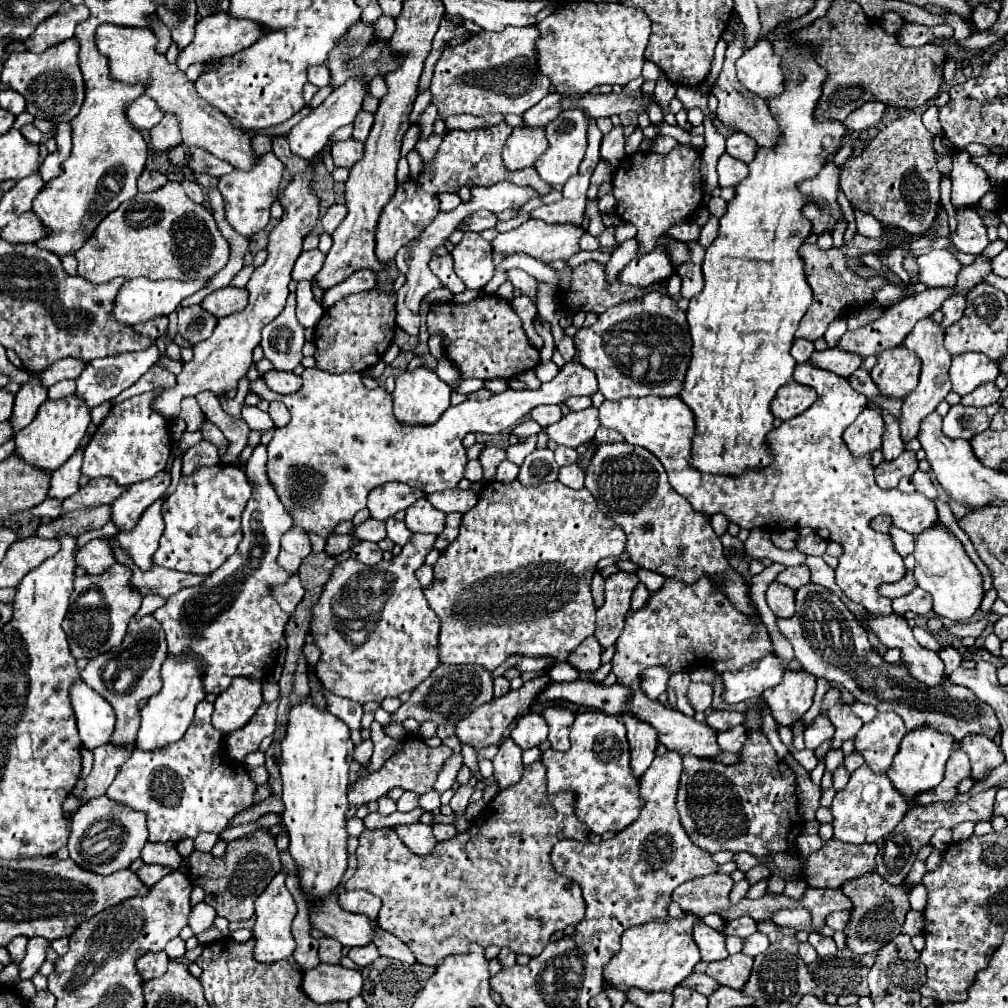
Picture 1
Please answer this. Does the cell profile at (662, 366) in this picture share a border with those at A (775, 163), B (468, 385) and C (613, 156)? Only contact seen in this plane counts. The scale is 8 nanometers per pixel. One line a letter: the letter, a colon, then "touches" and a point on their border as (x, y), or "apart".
A: touches (691, 352)
B: apart
C: apart

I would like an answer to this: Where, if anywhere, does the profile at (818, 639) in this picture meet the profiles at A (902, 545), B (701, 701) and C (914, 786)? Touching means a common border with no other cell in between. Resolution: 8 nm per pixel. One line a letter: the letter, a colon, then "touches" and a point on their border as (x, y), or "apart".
A: apart
B: apart
C: touches (938, 729)

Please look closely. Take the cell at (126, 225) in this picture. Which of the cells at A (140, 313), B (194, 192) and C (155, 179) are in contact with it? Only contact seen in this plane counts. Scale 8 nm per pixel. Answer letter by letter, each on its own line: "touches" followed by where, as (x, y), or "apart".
A: touches (157, 279)
B: touches (188, 196)
C: touches (155, 190)

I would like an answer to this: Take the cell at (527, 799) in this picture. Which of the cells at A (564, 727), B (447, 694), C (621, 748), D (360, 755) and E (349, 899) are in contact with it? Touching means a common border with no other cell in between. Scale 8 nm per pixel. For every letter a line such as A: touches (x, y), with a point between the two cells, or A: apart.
A: apart
B: apart
C: touches (560, 793)
D: apart
E: touches (371, 894)

